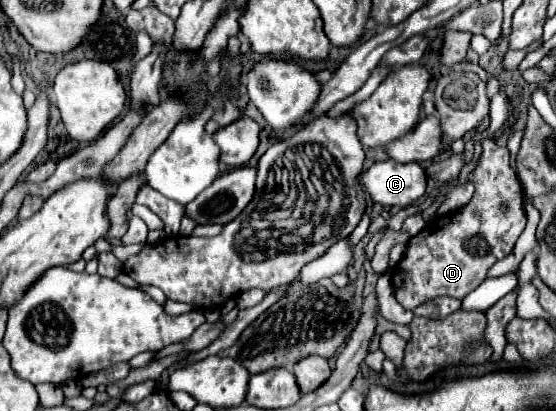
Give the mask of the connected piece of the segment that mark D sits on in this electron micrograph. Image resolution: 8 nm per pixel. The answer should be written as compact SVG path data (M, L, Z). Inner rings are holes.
M485 140L481 162L467 180L475 186L473 200L457 212L435 218L435 232L425 230L411 238L405 256L395 266L393 274L395 282L403 282L393 284L395 298L403 308L417 308L435 296L463 298L485 280L489 266L511 254L527 224L527 216L523 210L523 186L507 158L507 148Z

